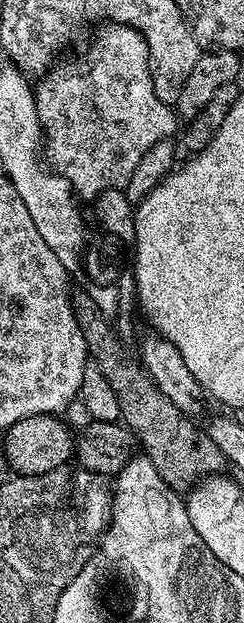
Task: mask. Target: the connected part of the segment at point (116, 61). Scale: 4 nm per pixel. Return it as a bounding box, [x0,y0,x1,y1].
[34,22,180,198]

